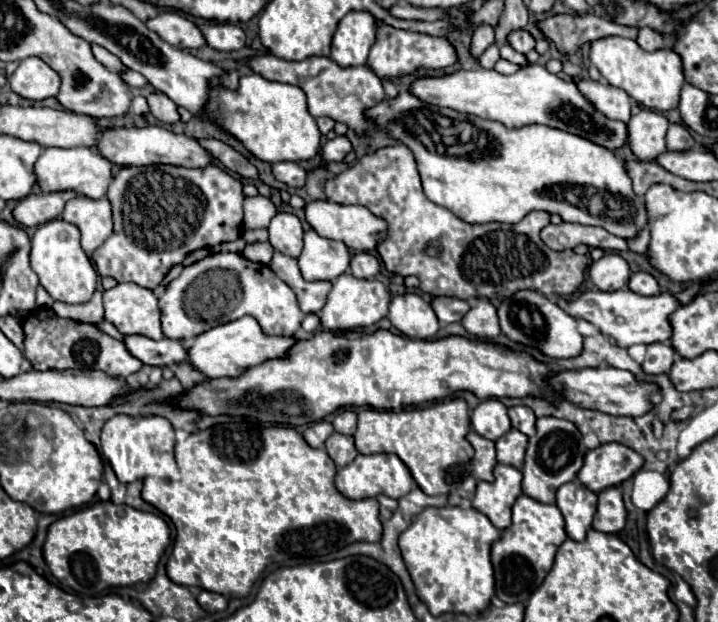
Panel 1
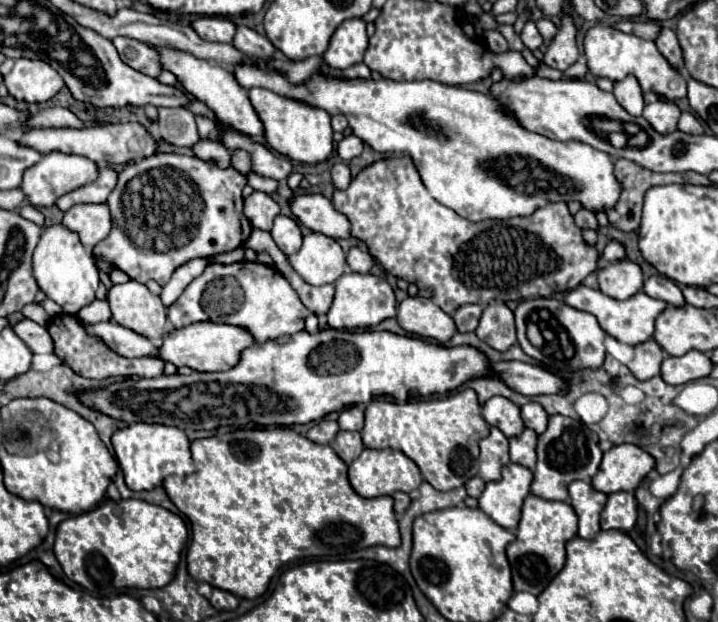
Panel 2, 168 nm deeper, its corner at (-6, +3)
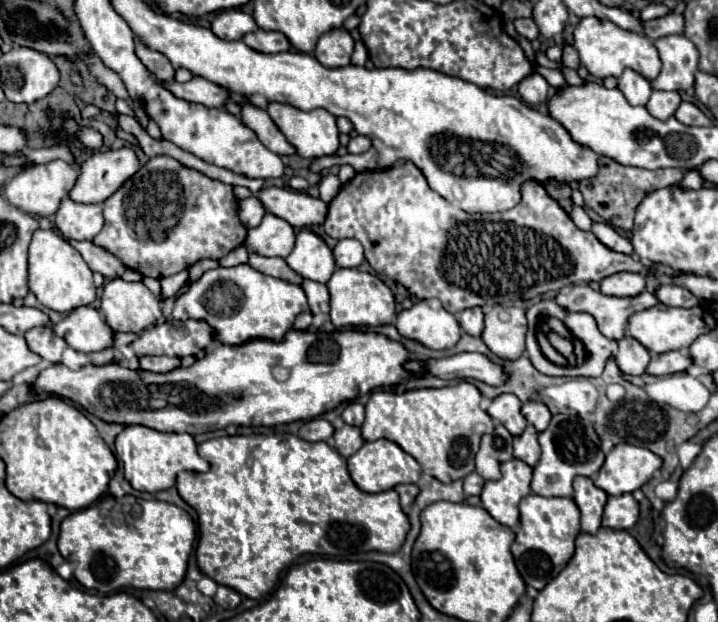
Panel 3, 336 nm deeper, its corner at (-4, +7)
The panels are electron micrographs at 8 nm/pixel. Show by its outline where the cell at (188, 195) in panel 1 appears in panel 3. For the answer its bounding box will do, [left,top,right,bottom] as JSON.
[94,155,246,277]

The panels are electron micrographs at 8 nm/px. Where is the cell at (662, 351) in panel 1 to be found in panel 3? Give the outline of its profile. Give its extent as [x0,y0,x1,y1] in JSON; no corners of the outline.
[614,335,650,375]

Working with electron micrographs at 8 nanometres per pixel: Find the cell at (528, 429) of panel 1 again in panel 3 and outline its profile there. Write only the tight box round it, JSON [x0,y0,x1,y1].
[522,401,552,431]

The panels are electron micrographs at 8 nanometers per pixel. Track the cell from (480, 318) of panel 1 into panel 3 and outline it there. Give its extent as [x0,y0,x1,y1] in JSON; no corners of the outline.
[482,307,528,361]

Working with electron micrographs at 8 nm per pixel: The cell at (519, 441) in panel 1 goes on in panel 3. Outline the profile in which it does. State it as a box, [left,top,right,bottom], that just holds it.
[514,425,540,467]

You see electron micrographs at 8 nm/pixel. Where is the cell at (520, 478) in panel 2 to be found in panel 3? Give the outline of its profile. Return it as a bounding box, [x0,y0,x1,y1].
[480,459,532,531]

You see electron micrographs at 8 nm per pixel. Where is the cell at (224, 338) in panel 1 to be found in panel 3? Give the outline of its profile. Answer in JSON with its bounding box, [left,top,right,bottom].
[132,321,214,357]

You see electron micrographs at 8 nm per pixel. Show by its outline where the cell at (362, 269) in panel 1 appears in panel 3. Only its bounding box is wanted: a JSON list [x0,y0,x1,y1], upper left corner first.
[332,239,364,267]

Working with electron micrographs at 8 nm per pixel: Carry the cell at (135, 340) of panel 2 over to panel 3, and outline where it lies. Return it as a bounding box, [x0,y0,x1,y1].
[50,305,112,353]

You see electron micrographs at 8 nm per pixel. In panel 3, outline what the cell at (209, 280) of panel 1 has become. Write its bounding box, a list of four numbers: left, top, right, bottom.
[172,265,308,345]

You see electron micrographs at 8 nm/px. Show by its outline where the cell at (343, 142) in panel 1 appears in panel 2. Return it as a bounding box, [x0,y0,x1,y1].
[336,135,364,161]

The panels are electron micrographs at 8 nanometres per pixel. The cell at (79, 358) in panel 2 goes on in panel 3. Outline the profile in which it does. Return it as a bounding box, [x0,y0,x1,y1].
[140,355,180,373]

